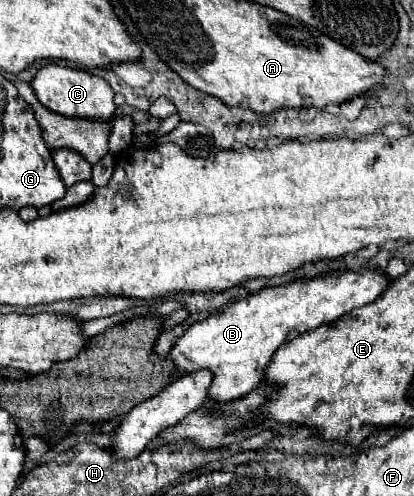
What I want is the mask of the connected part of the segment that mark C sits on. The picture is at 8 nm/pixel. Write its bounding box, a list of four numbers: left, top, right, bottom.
[31,64,115,120]

